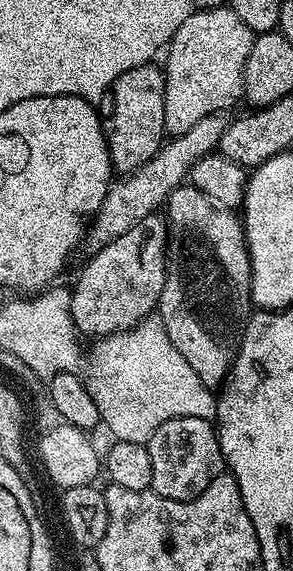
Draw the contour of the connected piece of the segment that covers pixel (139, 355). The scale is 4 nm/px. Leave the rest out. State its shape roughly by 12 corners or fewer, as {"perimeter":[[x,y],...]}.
{"perimeter":[[158,318],[96,338],[87,391],[116,440],[146,444],[217,399]]}

